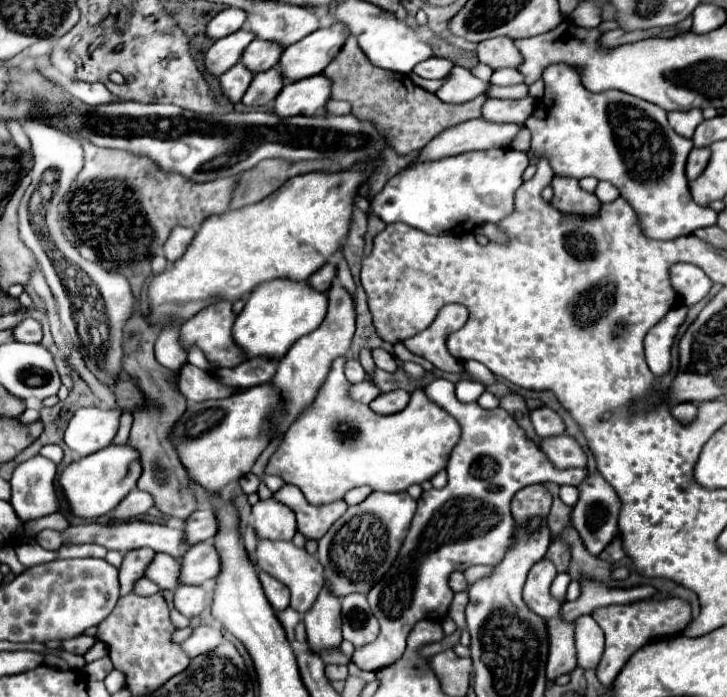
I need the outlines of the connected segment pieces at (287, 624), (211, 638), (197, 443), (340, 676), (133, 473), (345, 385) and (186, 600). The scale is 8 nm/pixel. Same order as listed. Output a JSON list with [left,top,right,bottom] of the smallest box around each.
[[275,607,301,641],[181,625,223,657],[171,383,279,493],[325,665,347,681],[59,445,139,519],[265,357,461,505],[175,585,205,617]]

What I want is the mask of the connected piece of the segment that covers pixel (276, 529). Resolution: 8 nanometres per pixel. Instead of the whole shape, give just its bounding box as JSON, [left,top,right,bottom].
[253,499,297,541]

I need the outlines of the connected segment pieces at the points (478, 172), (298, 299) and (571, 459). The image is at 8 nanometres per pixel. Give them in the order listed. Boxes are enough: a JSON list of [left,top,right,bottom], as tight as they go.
[[371,149,529,235],[233,281,327,359],[541,435,587,469]]

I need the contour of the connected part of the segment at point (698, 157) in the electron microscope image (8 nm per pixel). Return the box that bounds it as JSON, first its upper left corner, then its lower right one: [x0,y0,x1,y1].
[685,147,711,181]

